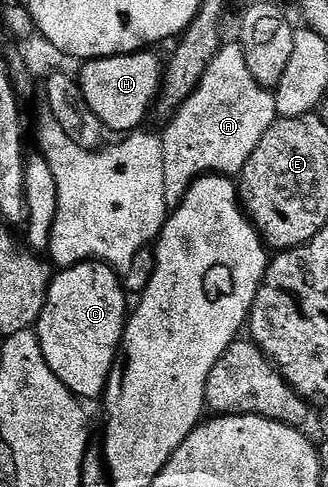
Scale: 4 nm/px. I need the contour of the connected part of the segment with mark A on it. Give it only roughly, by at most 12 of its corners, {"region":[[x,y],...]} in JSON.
{"region":[[223,44],[164,143],[165,199],[234,177],[278,119]]}

